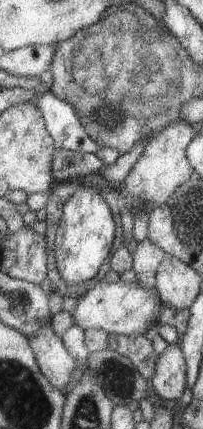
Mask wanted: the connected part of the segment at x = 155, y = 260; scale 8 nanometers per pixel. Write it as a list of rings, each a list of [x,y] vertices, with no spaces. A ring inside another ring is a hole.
[[[148,238],[138,242],[132,254],[134,257],[132,270],[137,274],[138,281],[149,289],[155,289],[159,267],[169,255]]]

